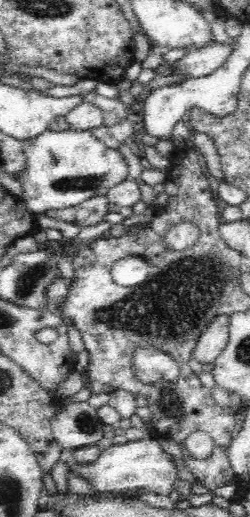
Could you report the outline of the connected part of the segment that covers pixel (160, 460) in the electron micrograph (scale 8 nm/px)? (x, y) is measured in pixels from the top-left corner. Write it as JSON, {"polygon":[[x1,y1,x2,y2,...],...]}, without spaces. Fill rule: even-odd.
{"polygon":[[156,436,114,444,109,449,99,451,98,457,92,463,72,462,68,465,68,473,80,477,99,493,125,493,139,490,169,495,174,490,179,479,174,458,166,453,156,441]]}

